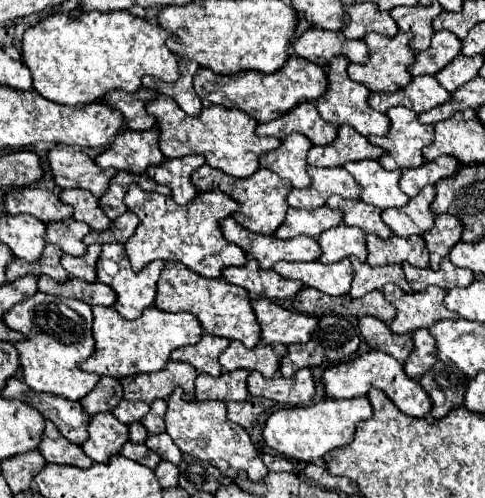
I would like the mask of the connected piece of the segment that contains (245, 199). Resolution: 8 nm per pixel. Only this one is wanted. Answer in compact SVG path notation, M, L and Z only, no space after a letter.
M202 165L198 167L192 175L192 183L198 191L208 191L208 189L216 189L216 191L222 191L226 193L228 197L232 197L236 203L238 203L238 209L230 215L232 219L236 219L238 225L246 227L248 231L254 231L254 233L274 233L276 227L284 221L284 215L288 211L288 203L286 203L286 195L288 191L292 189L290 181L288 179L282 179L278 177L274 171L268 171L268 169L258 169L254 175L250 175L248 179L236 179L236 177L230 177L218 169L212 169L208 165Z

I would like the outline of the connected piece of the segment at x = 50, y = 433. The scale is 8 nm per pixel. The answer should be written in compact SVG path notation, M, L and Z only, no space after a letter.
M46 421L46 429L42 433L42 443L38 445L38 449L48 463L76 465L82 469L88 469L92 465L92 459L84 455L82 447L64 439L60 435L60 431L54 427L54 423L50 423L50 421Z

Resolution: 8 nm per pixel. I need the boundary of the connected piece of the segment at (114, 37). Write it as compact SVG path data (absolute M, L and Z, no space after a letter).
M56 11L50 17L42 19L34 27L26 29L22 37L22 63L32 73L32 87L44 99L62 105L82 105L94 103L102 99L112 89L122 89L126 93L134 93L140 87L140 79L144 75L158 77L166 83L174 83L178 79L178 59L166 47L168 31L156 23L148 23L142 17L134 17L128 11Z

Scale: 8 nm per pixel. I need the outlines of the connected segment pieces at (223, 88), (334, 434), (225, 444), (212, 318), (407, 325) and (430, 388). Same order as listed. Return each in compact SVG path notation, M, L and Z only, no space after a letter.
M290 57L286 65L272 75L264 75L258 71L246 71L238 75L216 75L208 69L198 69L198 73L194 75L194 89L202 103L214 103L228 109L242 109L258 123L278 119L280 115L288 113L304 101L316 101L326 91L326 87L326 71L302 57Z
M354 397L354 399L324 399L320 403L308 405L308 407L284 407L274 411L266 419L266 427L262 431L264 443L272 447L276 453L294 459L310 463L314 459L324 457L328 451L348 445L354 439L356 423L370 419L372 405L366 397Z
M178 387L178 391L170 395L166 405L166 433L172 437L172 441L182 453L212 463L224 477L230 479L234 479L236 473L244 471L252 481L260 481L268 473L248 433L226 419L226 405L222 401L184 401L182 389Z
M166 261L166 267L162 269L158 279L158 293L156 293L154 307L168 313L178 313L178 311L192 313L198 317L206 333L242 341L248 349L254 349L260 341L260 325L256 323L250 297L242 287L224 283L222 277L220 279L200 277L178 261Z
M388 283L382 287L382 293L388 303L396 307L396 317L390 323L390 331L394 333L410 333L420 327L430 327L438 319L452 319L456 321L458 315L454 311L448 311L442 305L444 299L444 289L438 287L428 287L422 293L404 293L398 285Z
M436 361L432 369L418 379L418 383L432 401L432 419L442 419L448 411L462 407L468 377L458 367Z

